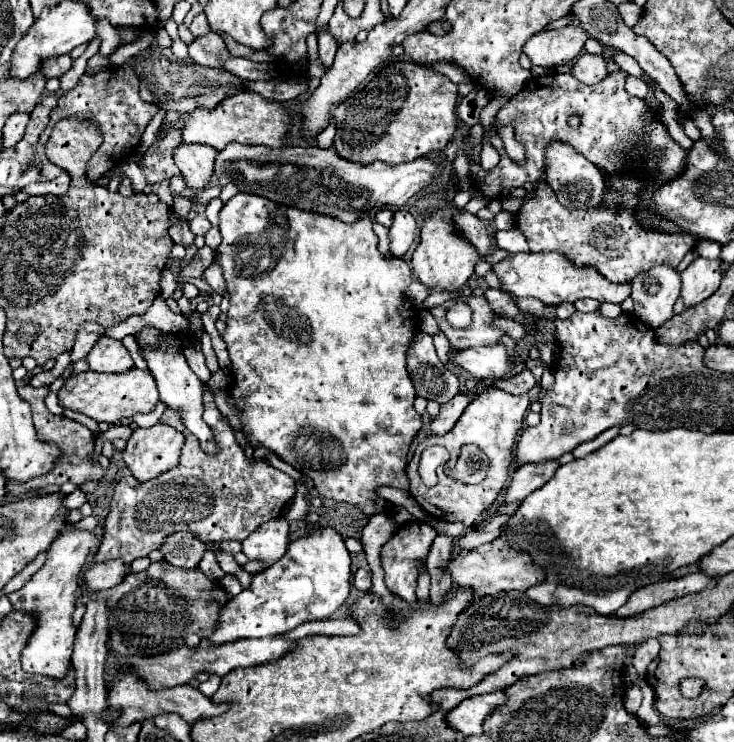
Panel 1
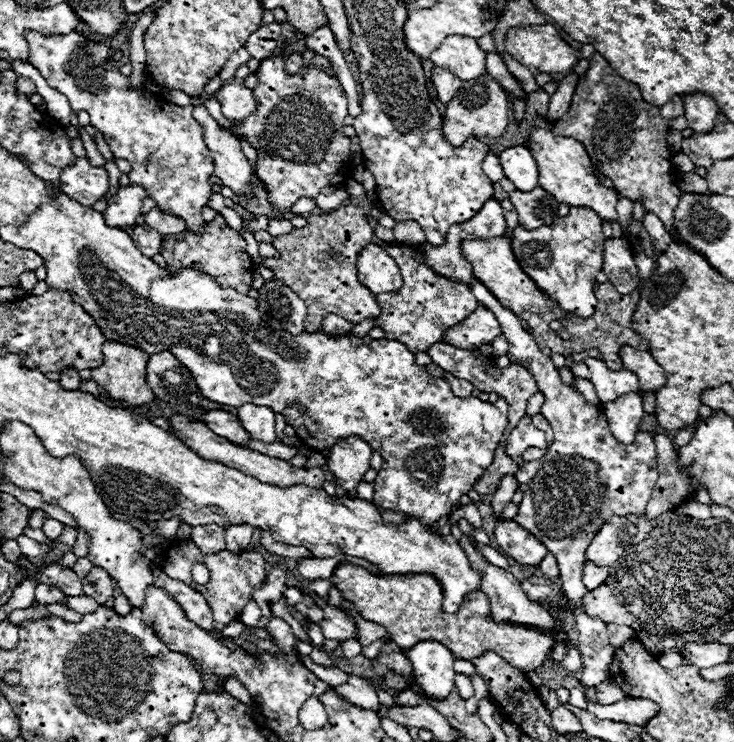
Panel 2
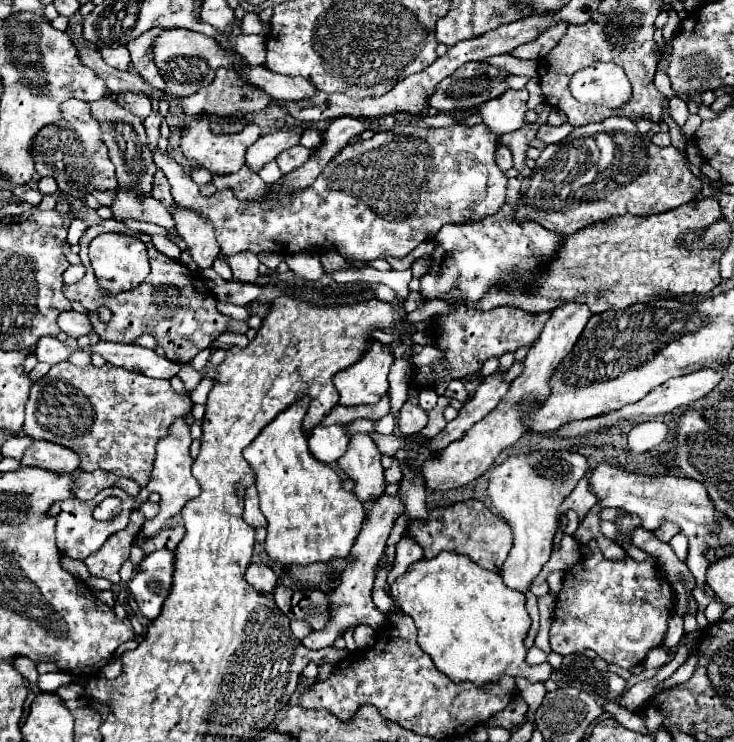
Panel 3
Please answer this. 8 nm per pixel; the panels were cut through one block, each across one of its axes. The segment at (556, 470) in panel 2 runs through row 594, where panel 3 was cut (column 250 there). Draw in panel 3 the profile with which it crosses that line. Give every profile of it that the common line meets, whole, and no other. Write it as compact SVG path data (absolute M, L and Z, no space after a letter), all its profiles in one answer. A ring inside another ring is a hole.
M250 564L246 570L246 582L262 592L272 592L276 586L276 574L266 564Z

